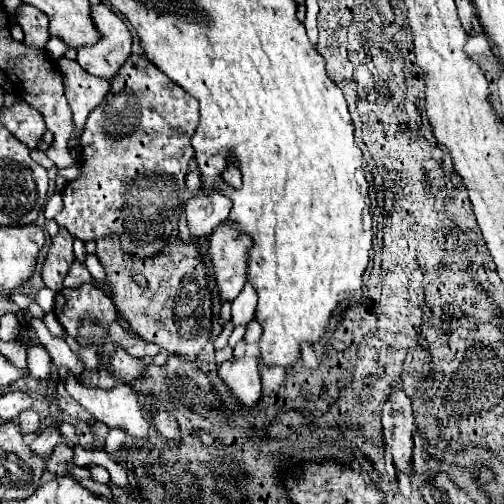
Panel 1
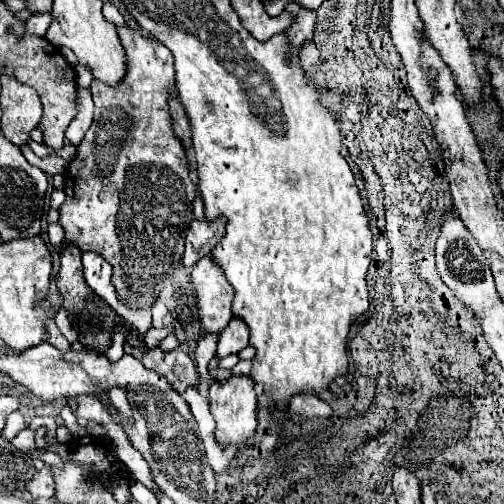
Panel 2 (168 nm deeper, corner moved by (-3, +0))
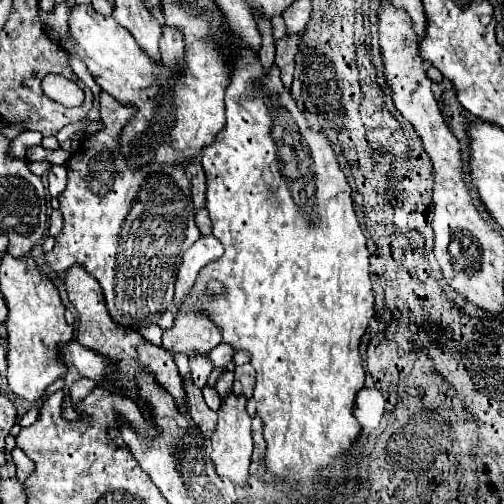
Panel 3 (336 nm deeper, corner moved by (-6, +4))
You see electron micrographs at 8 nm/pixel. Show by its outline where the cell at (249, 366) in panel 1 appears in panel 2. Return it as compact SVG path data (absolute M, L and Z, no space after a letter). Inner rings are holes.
M231 375L225 383L213 381L211 389L209 389L209 409L215 419L215 431L213 431L215 441L221 447L235 445L237 449L243 449L247 445L247 441L253 437L255 427L257 427L257 415L255 415L257 397L255 397L251 379L243 377L243 375L241 377Z

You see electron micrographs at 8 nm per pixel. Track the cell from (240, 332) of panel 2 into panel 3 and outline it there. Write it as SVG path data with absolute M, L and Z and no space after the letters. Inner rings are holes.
M220 343L218 347L214 347L214 349L208 353L208 357L212 359L214 367L226 367L226 365L232 361L234 353L236 353L234 347L230 347L228 343Z

